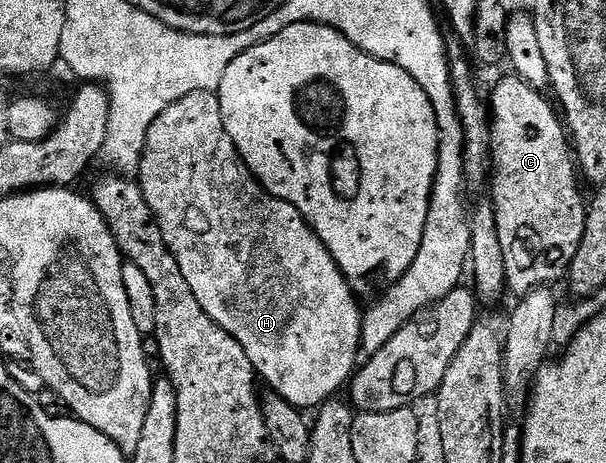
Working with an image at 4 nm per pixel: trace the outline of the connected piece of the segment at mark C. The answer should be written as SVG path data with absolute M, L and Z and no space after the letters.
M509 76L502 78L494 86L494 91L488 97L488 113L490 119L490 157L492 159L492 184L494 180L494 202L492 209L496 216L496 232L500 236L500 248L504 252L504 268L506 269L506 285L509 293L525 296L531 294L534 290L553 287L553 282L558 282L567 277L570 273L570 265L576 256L576 248L580 248L584 228L586 227L586 212L588 209L587 199L582 199L582 194L578 191L578 182L580 183L580 174L576 169L576 158L572 153L572 144L568 139L568 132L564 127L563 119L559 111L552 105L551 99L542 95L543 91L537 86L528 85L523 78Z

